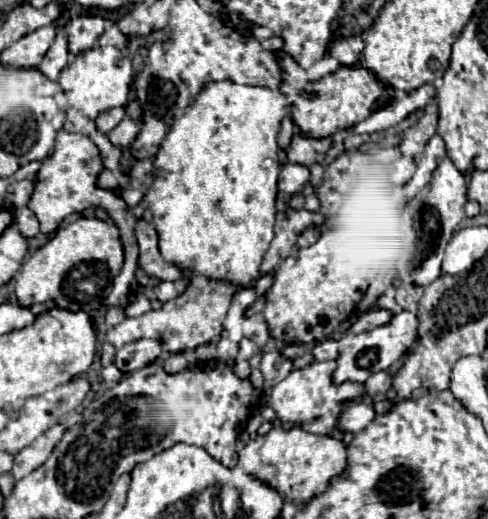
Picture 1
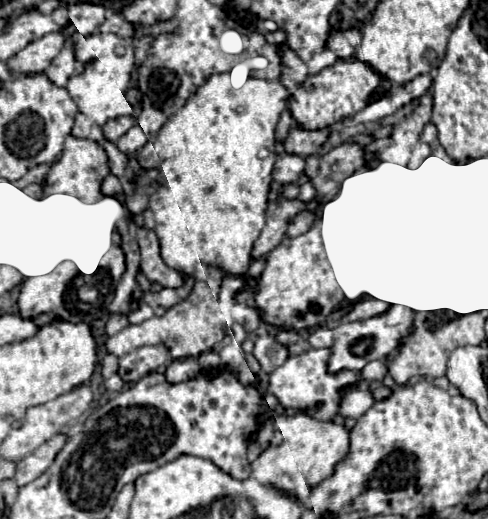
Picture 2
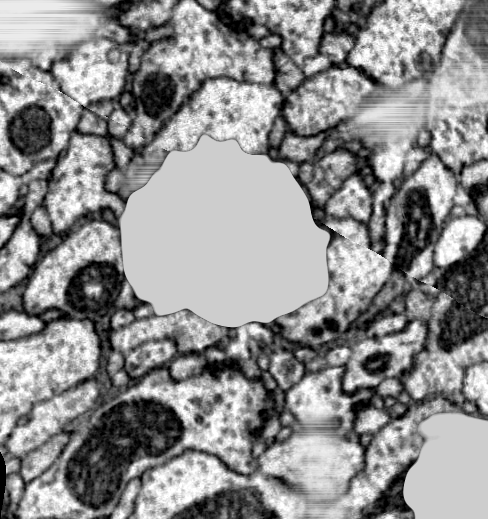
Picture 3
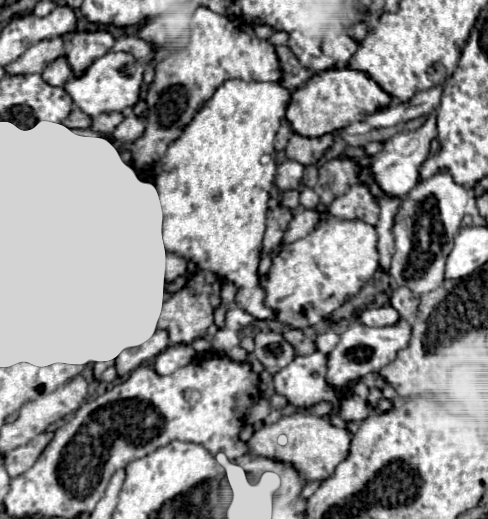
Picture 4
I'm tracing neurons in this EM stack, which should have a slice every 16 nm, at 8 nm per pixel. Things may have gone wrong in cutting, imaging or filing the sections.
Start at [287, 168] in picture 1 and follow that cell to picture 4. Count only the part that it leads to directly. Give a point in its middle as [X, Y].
[289, 174]

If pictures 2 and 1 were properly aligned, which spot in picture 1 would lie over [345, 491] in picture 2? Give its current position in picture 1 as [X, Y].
[339, 506]

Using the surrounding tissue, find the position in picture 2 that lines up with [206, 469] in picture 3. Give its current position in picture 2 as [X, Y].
[200, 474]

